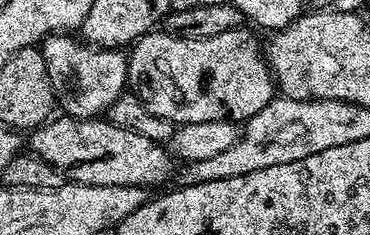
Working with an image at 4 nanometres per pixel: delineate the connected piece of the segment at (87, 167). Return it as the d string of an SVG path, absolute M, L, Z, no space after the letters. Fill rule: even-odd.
M56 116L31 131L31 153L37 154L69 182L95 186L143 186L153 188L172 174L174 159L161 143L138 132L118 128L98 118Z

